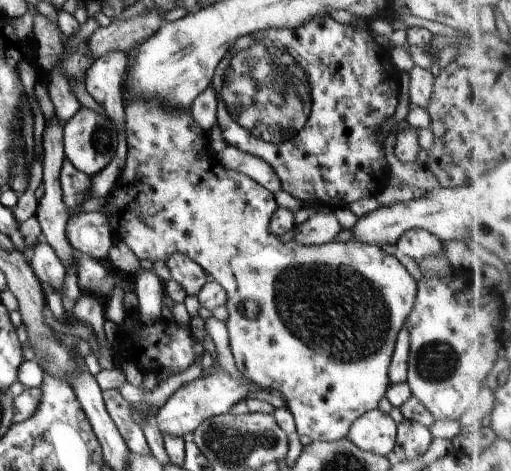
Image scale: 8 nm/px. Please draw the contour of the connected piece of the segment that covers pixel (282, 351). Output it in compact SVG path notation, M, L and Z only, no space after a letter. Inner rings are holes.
M127 92L122 93L122 108L124 111L124 134L126 135L126 156L124 160L124 165L121 171L119 171L119 178L116 180L116 183L113 185L113 188L110 190L109 197L106 199L106 202L102 203L102 206L98 210L103 216L106 216L108 219L108 225L110 227L110 231L114 236L114 239L121 240L139 259L150 259L151 262L154 261L164 261L166 262L170 255L173 253L179 253L187 256L189 259L192 259L203 268L205 273L209 273L211 277L213 277L214 281L217 282L226 293L226 307L228 317L225 321L225 327L228 337L228 346L230 352L232 353L232 358L235 364L235 367L239 370L239 373L244 376L247 380L251 381L251 383L255 383L255 385L259 386L263 389L273 389L273 391L277 390L281 395L286 399L285 407L291 412L291 415L294 419L294 431L298 435L303 435L303 437L309 437L312 442L334 442L340 440L341 438L345 438L350 428L351 423L355 421L362 413L365 413L367 410L371 408L375 408L378 401L382 398L385 393L385 390L388 388L388 367L390 364L390 359L392 356L392 351L394 348L394 343L396 342L396 337L398 331L401 329L401 326L404 325L404 321L407 319L411 308L413 307L415 298L416 298L416 281L411 278L411 275L403 268L403 265L395 258L392 254L387 254L385 251L381 250L379 246L364 244L358 242L355 239L348 240L346 242L327 242L324 244L319 244L316 246L304 246L299 245L295 241L288 241L285 243L281 243L277 236L271 235L268 231L268 224L270 221L270 216L273 214L275 209L278 209L276 202L274 201L273 194L269 191L266 191L261 185L252 181L249 177L246 177L244 174L238 173L234 170L226 169L218 160L215 159L214 153L211 150L208 150L208 138L205 132L193 121L193 116L190 112L189 108L170 108L169 106L164 106L157 98L138 98L135 96L132 98L128 97ZM244 299L252 299L257 301L259 305L260 312L258 317L255 319L246 319L239 311L237 311L237 305L241 303Z

